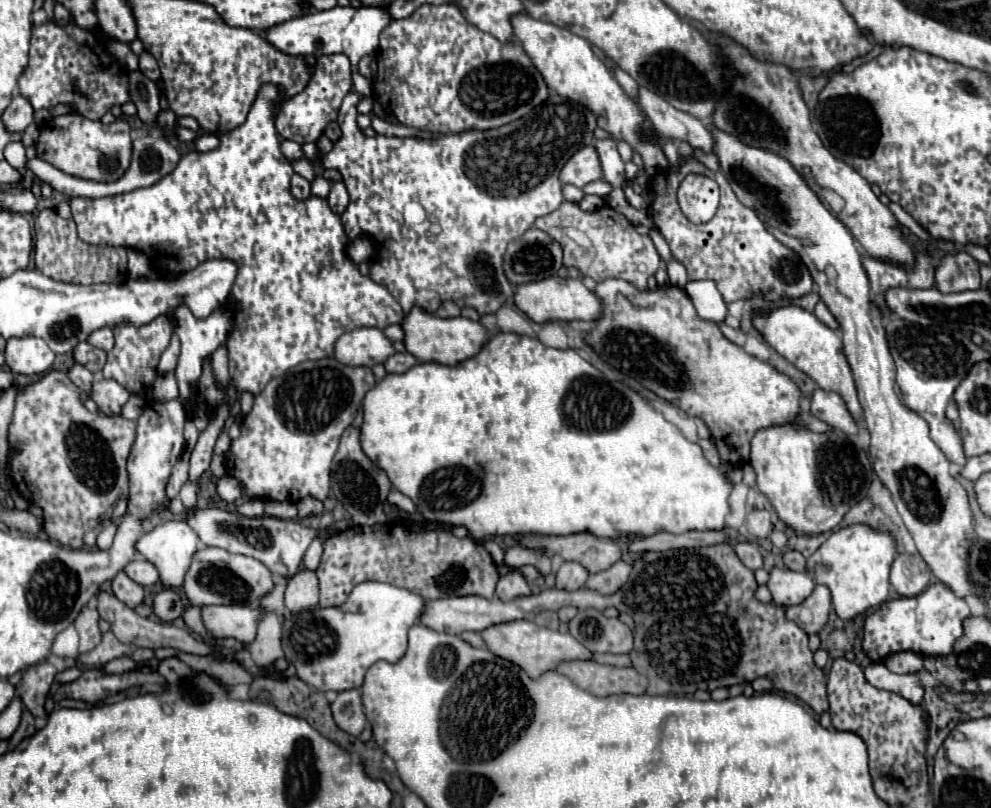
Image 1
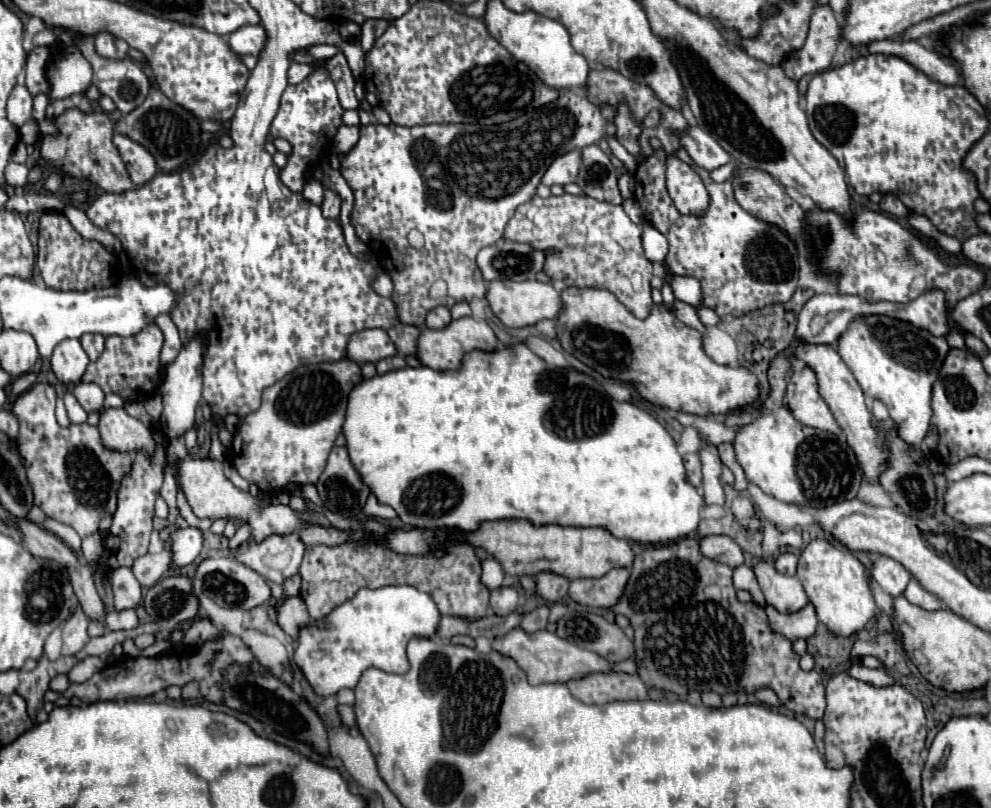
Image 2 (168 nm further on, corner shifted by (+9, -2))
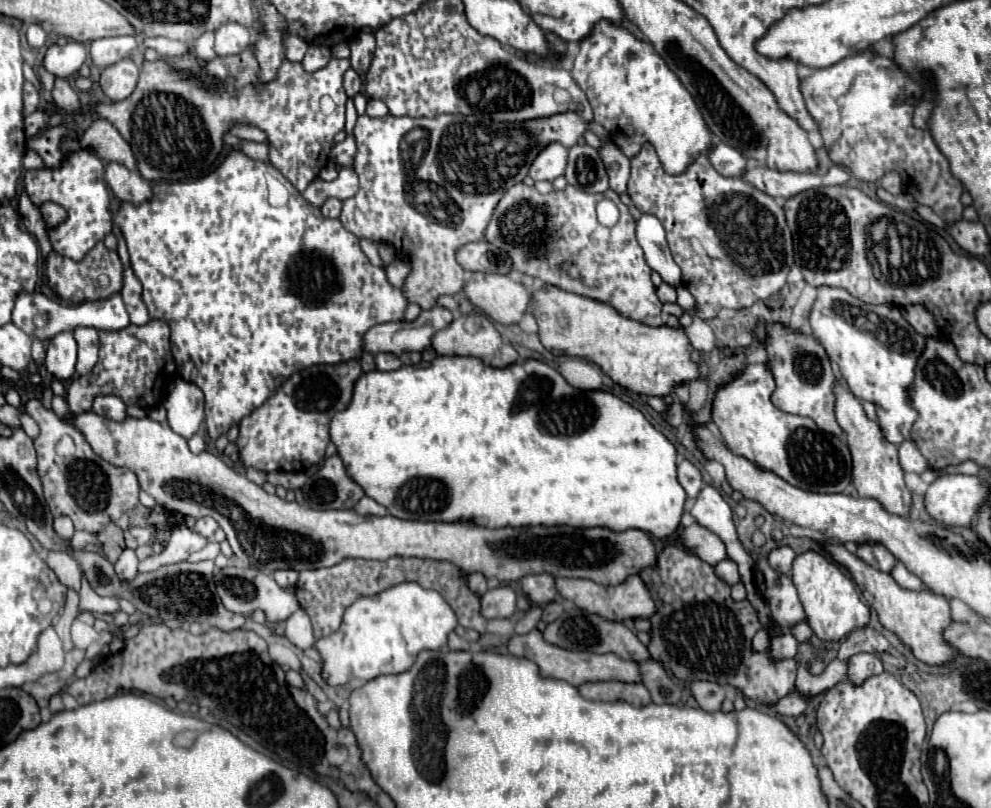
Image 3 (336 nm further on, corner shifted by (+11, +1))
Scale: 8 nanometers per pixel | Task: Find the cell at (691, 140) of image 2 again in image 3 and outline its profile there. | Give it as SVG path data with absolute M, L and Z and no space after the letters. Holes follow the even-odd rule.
M715 143L707 153L707 157L711 165L725 177L739 177L747 165L747 159L725 143Z

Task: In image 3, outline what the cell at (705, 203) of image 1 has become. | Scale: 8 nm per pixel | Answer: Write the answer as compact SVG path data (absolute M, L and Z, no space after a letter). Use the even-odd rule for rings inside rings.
M601 21L601 25L593 29L593 37L581 41L579 47L571 77L585 91L595 123L609 131L611 141L617 143L627 157L635 157L641 145L649 141L665 173L681 175L699 153L711 149L709 129L705 129L705 121L691 93L677 81L649 43L627 29L617 29Z

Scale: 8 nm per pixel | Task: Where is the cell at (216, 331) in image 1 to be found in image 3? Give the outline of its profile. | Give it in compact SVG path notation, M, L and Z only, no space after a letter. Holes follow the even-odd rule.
M175 379L169 385L163 401L167 409L169 427L181 437L193 437L203 421L203 391L185 379Z

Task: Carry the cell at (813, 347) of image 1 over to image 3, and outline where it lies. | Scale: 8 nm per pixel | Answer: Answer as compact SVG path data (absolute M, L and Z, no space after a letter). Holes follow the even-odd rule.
M843 381L835 383L833 393L835 393L835 417L839 427L847 435L847 443L853 457L853 485L857 493L861 497L871 497L881 501L881 505L885 505L885 509L889 509L891 513L907 517L911 509L911 493L903 481L903 469L899 465L897 447L883 437L879 423L871 421L865 415L861 407L861 399L857 399Z

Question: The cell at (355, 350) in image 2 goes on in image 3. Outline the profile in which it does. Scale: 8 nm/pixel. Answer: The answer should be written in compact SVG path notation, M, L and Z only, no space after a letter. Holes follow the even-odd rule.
M431 307L421 311L421 315L411 321L395 321L395 323L381 323L371 327L363 335L363 349L367 353L393 353L401 355L405 351L423 351L429 343L433 333L445 329L453 321L453 313L445 307Z

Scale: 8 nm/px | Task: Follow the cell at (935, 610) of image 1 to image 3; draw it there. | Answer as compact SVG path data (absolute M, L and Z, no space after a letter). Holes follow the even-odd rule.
M901 563L895 565L895 569L893 569L891 575L893 575L893 579L895 579L903 589L909 589L909 591L921 591L921 589L923 589L921 579L915 577L913 573L909 573L909 571L905 569L905 565L901 565Z

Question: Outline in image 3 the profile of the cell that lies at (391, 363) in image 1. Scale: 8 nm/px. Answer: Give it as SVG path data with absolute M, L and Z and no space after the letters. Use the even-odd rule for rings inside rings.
M377 353L375 355L375 365L379 371L393 371L393 369L399 369L403 363L397 355L391 355L391 353Z

